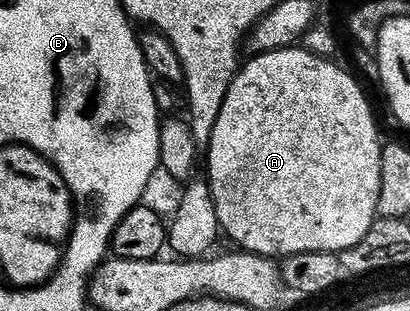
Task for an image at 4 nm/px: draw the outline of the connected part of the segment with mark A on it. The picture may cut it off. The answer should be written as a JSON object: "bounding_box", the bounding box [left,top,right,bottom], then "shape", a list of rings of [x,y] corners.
{"bounding_box":[206,45,382,257],"shape":[[[301,45],[283,47],[277,51],[261,51],[251,56],[248,64],[237,70],[232,84],[226,89],[222,109],[218,109],[218,121],[206,144],[208,150],[208,175],[206,182],[214,197],[214,209],[218,213],[220,230],[233,239],[237,248],[251,251],[254,255],[265,257],[283,257],[307,251],[346,250],[354,241],[362,241],[362,233],[370,229],[372,220],[377,218],[378,181],[380,180],[380,149],[382,138],[376,132],[376,119],[372,116],[372,107],[364,96],[362,88],[356,84],[352,75],[347,75],[331,58],[324,58],[306,50]]]}

